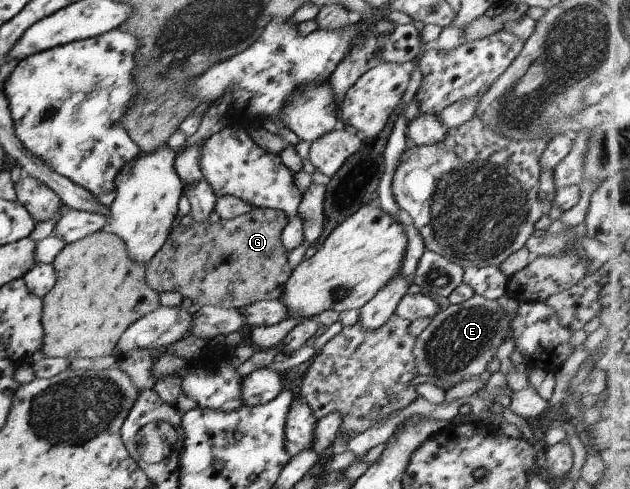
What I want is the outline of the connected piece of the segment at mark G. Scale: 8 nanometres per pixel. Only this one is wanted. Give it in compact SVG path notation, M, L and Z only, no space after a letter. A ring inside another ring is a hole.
M251 206L248 213L216 223L205 221L201 224L170 228L161 248L146 262L144 279L149 288L161 294L165 291L178 292L182 298L199 301L200 305L218 305L222 309L242 309L260 300L280 300L282 288L292 269L286 259L286 250L281 244L280 234L287 224L286 214L280 210Z

